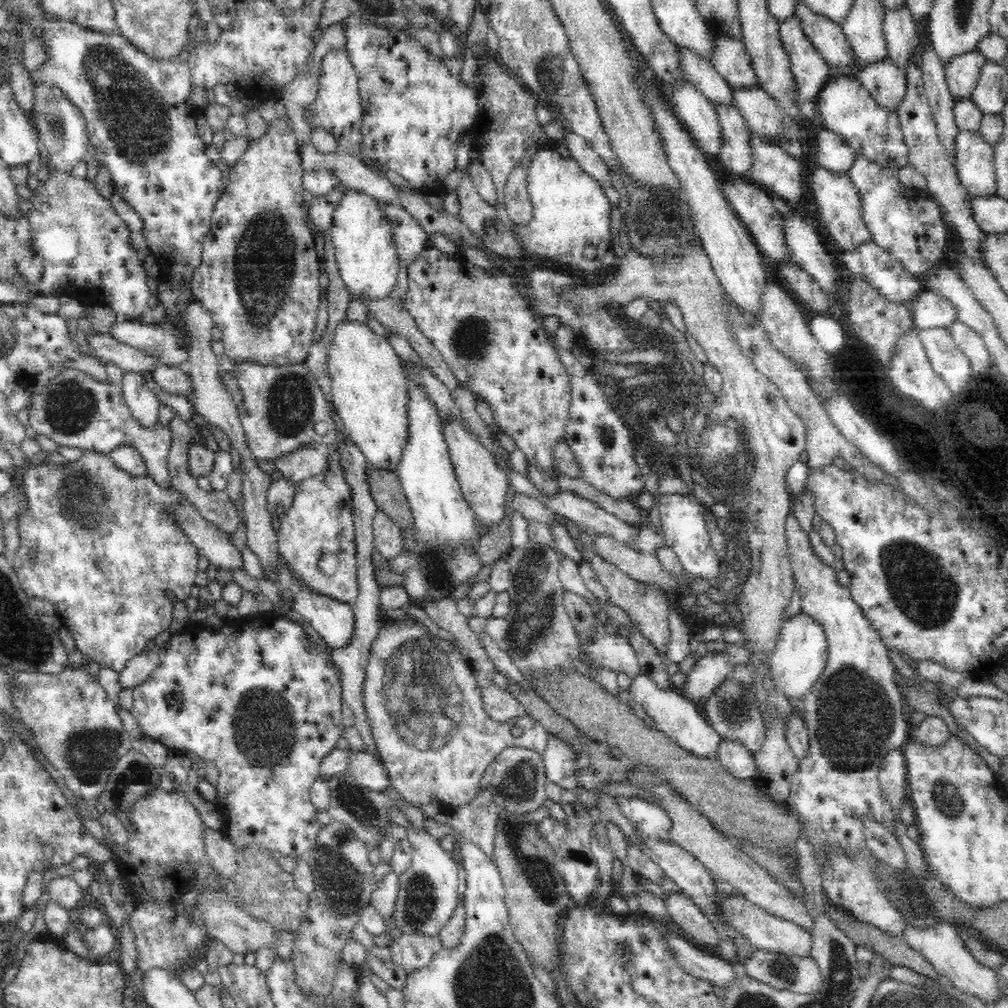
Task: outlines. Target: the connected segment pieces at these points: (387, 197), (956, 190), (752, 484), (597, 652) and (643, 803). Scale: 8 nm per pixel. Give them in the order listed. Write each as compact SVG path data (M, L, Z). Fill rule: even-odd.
M310 136L300 140L300 144L296 145L296 153L303 172L330 174L350 189L391 203L393 190L389 188L389 180L375 176L356 159L352 159L352 155L346 152L320 152Z
M915 49L914 52L910 52L910 56L906 58L906 62L901 67L902 73L904 73L904 94L902 94L898 108L894 110L896 115L898 115L903 139L908 147L907 164L916 168L924 176L925 194L932 198L944 221L954 226L954 230L962 242L976 245L981 240L981 234L984 233L971 220L968 205L969 193L958 179L952 153L948 152L948 149L941 141L934 113L931 109L930 99L923 85L923 72L919 64L919 55Z
M629 250L621 262L618 274L610 282L593 286L578 282L562 284L546 292L546 299L555 302L577 316L590 318L606 311L606 303L628 304L638 297L654 298L664 305L676 306L682 313L687 330L702 346L709 362L722 376L720 397L715 401L709 414L727 420L735 418L738 426L754 455L755 468L749 481L749 500L742 514L746 517L744 530L751 550L750 575L743 584L742 597L737 605L743 612L743 634L758 647L758 656L753 664L766 665L769 653L775 644L775 637L781 628L783 610L789 602L794 583L791 550L785 533L785 520L791 511L788 492L782 483L784 470L798 460L804 447L804 423L790 408L787 398L779 386L764 374L741 349L732 323L732 310L724 287L714 274L707 257L688 258L679 270L673 269L673 262L652 264Z
M599 622L597 629L594 644L581 646L582 656L583 652L588 649L598 663L618 674L622 672L631 679L642 675L638 656L627 639L622 635L618 635L618 633L610 634L601 622Z
M618 794L616 801L622 807L623 812L638 823L643 832L653 834L656 838L667 838L671 819L662 808L647 802L644 798L638 798L638 796Z

